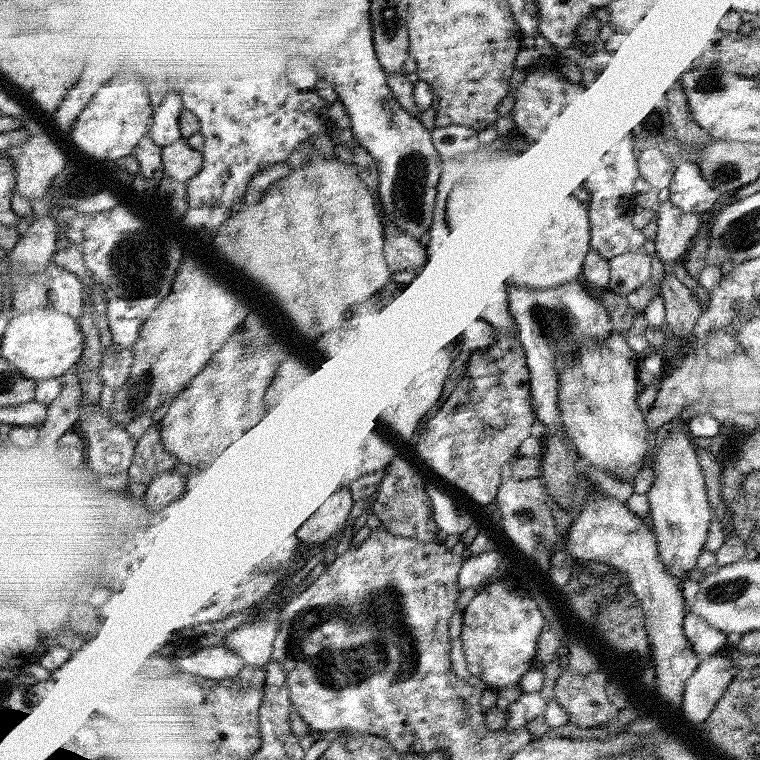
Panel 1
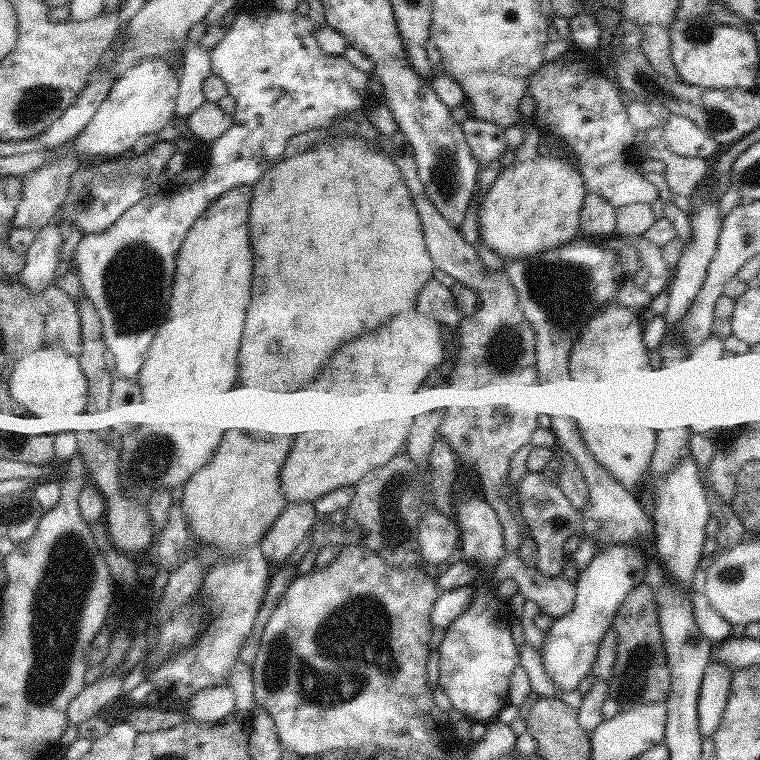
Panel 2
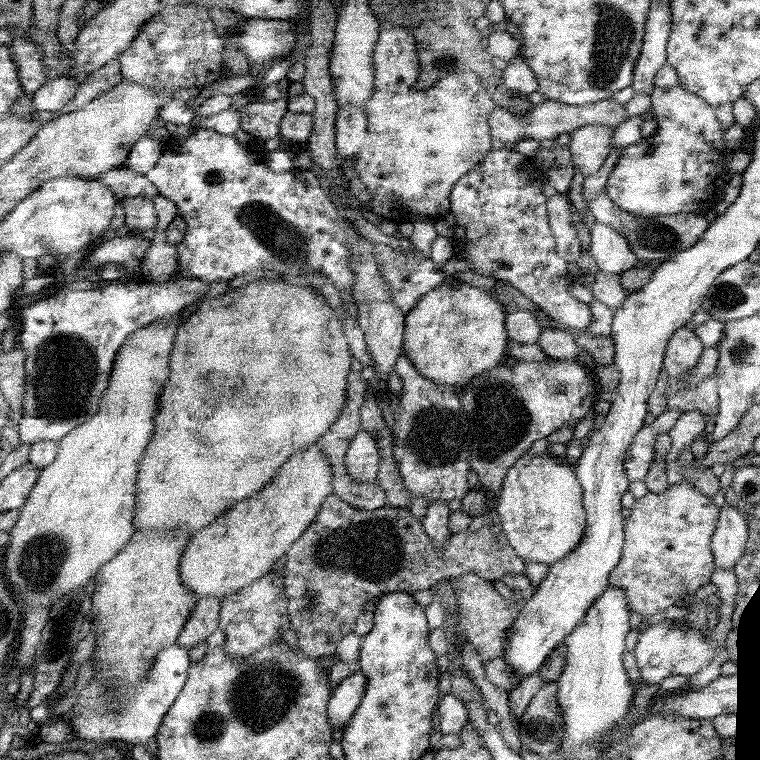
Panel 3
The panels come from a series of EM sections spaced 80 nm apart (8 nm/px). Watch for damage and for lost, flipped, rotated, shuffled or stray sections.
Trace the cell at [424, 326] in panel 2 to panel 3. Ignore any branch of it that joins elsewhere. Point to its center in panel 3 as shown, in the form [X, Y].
[238, 550]

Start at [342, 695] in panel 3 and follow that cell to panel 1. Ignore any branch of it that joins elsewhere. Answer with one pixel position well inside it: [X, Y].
[474, 571]

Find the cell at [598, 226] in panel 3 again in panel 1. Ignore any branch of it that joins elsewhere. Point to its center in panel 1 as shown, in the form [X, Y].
[692, 196]

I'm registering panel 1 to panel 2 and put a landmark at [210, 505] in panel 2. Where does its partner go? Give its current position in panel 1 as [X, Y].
[181, 438]

